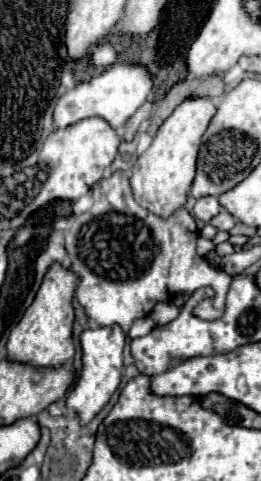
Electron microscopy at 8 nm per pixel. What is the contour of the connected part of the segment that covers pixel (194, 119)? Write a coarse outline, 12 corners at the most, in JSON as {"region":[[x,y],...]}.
{"region":[[184,100],[136,160],[140,206],[168,218],[186,204],[216,108]]}

